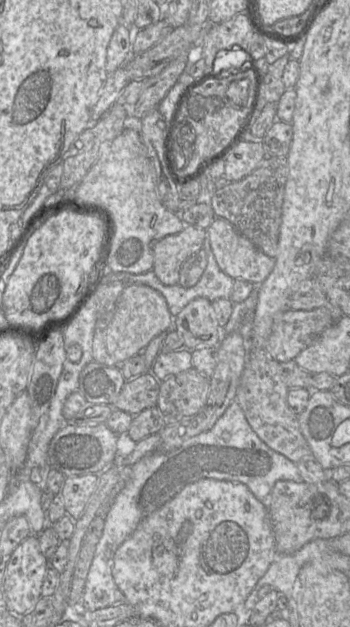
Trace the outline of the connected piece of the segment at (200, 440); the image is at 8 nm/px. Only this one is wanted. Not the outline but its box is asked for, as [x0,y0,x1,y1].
[80,401,303,611]

